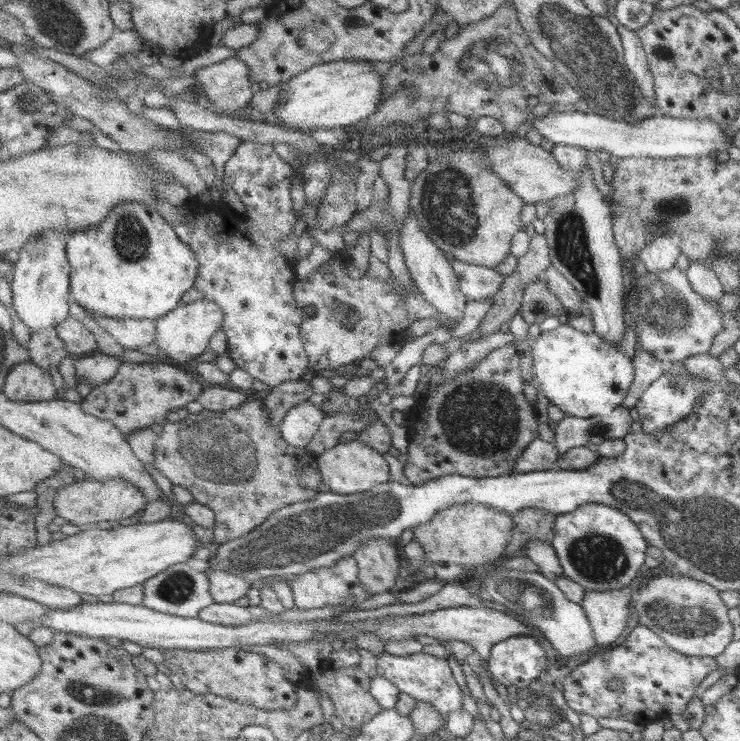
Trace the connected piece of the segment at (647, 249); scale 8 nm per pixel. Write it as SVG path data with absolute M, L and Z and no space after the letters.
M678 232L658 236L646 243L646 246L639 250L637 258L644 262L648 271L657 273L670 270L677 262L681 253L681 238Z

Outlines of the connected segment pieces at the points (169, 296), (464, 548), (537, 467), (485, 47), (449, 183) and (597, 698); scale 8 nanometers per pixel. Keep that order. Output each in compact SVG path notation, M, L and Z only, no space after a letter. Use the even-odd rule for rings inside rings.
M124 201L111 214L104 224L70 233L67 237L69 259L74 268L74 301L94 314L110 318L159 319L170 314L183 303L186 292L196 286L201 265L197 254L156 207Z
M468 502L458 503L440 511L430 522L420 525L414 530L414 538L424 546L428 563L432 564L437 576L450 581L458 578L464 570L480 571L499 563L510 543L512 530L514 530L514 520L508 513L496 510L486 504Z
M538 438L523 452L522 458L514 465L516 468L511 474L550 471L555 468L558 458L559 452L555 446Z
M504 1L492 17L464 25L457 37L443 41L440 50L433 55L422 52L404 55L404 58L402 55L402 59L398 58L397 64L382 74L382 78L386 81L383 104L374 116L356 125L360 130L385 127L396 122L411 124L414 120L432 120L434 112L452 112L464 114L468 122L481 116L492 116L503 123L506 134L514 134L531 117L531 109L525 103L530 96L536 96L539 102L546 104L572 104L576 111L588 111L587 101L557 72L554 63L531 43L527 31L519 21L518 10L511 1Z
M466 148L438 157L413 183L411 208L416 211L420 226L435 238L436 244L444 252L451 252L458 261L494 269L494 266L502 265L504 258L510 254L512 236L521 230L520 212L525 202L489 166L488 159L480 151L474 152Z
M638 625L622 644L604 648L591 655L584 662L577 664L570 675L563 678L564 699L568 708L580 714L590 714L594 718L622 718L636 725L656 722L671 714L683 714L688 702L695 696L696 686L717 669L717 662L712 657L686 656L672 650L652 629Z

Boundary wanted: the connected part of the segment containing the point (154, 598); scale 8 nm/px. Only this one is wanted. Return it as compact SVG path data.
M179 563L176 567L160 573L154 579L144 583L145 604L158 612L184 617L200 617L201 612L216 603L211 591L211 578L205 572L195 570L188 563Z

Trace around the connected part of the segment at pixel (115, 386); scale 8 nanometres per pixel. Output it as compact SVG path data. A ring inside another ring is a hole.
M171 361L161 363L126 363L120 367L119 374L106 384L94 386L93 391L86 397L84 408L88 413L110 420L122 430L130 441L130 436L136 432L161 430L171 419L171 413L186 408L190 402L199 400L203 393L204 383L178 368Z

